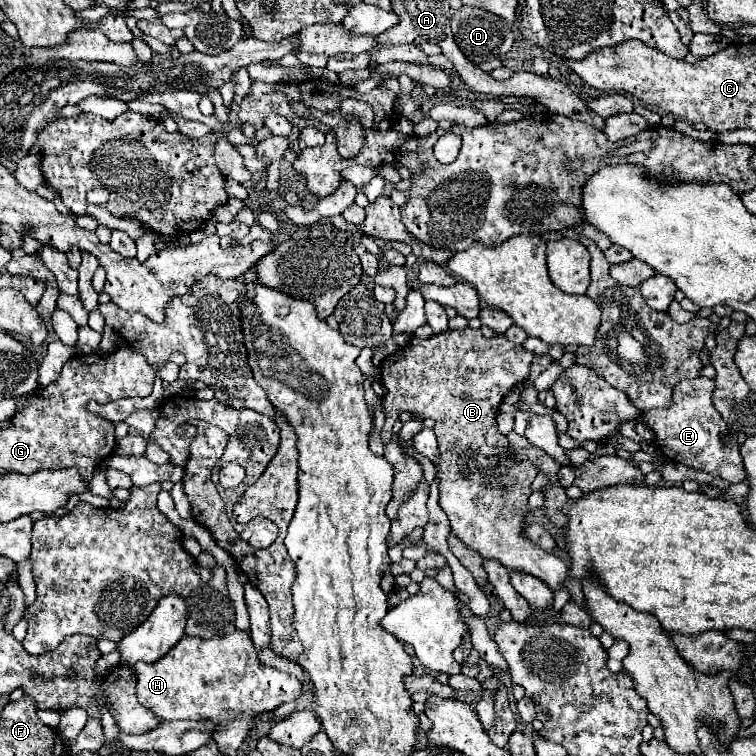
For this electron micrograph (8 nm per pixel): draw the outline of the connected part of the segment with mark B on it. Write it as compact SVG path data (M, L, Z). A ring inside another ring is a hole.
M466 326L462 330L448 330L442 334L434 334L424 340L412 336L404 348L398 348L394 354L386 356L380 364L380 382L386 390L386 394L382 398L386 422L384 422L380 436L382 436L384 444L388 444L392 440L392 424L394 424L394 420L398 420L400 412L412 412L422 418L432 418L436 422L434 432L436 432L438 450L440 450L438 464L436 464L438 482L440 482L438 484L440 486L440 506L450 520L452 532L468 548L480 552L482 558L496 558L510 570L520 570L520 572L538 576L552 590L558 590L560 586L566 584L566 588L572 594L572 600L582 604L584 594L582 594L580 580L566 582L566 578L568 578L566 564L558 556L548 554L542 548L538 548L538 544L528 540L528 536L524 534L526 516L530 512L530 506L528 506L528 496L532 492L530 486L538 474L538 468L530 466L528 460L522 460L514 452L508 438L504 434L500 434L498 422L496 422L502 398L516 384L520 384L528 378L532 358L534 358L532 352L524 350L522 344L514 344L514 342L506 340L504 334L484 338L480 330L474 330L470 326ZM464 470L468 472L468 476L462 474Z

